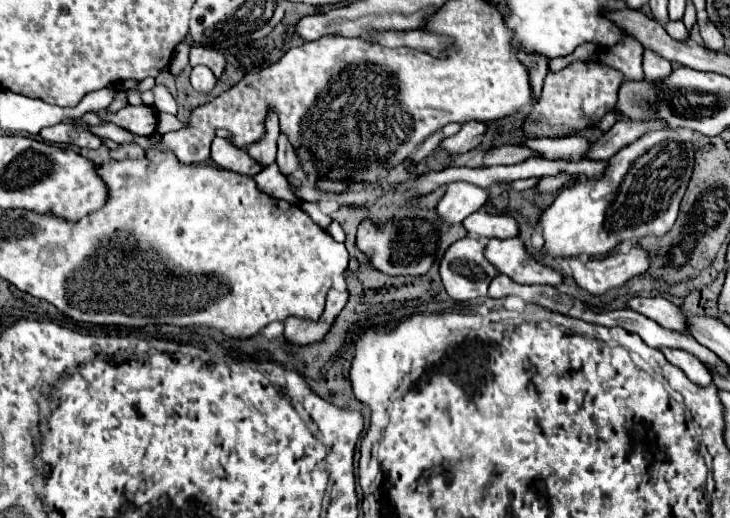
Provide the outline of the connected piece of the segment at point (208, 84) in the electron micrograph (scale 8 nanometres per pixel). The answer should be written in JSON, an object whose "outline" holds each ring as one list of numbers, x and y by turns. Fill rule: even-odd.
{"outline":[[195,66,191,70,191,86,201,92,201,94,209,94,217,84,215,74,207,68,207,66]]}

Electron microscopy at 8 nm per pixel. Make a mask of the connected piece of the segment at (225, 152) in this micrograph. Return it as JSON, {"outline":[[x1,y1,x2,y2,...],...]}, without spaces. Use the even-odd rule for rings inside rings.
{"outline":[[223,138,213,140,211,160,219,168,225,168,225,170,231,170,231,172,237,172,243,176,255,176,257,172,261,172,259,164,255,164,255,160,251,160,243,148,235,148,235,146,227,144,227,140,223,140]]}

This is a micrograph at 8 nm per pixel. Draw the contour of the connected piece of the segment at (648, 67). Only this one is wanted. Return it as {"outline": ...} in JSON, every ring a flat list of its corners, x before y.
{"outline":[[645,50,645,54,643,54,643,72,645,72,647,80,653,80,653,82,663,80,671,74,671,70,673,68,671,68,669,60,663,60,663,58,655,56,655,52]]}

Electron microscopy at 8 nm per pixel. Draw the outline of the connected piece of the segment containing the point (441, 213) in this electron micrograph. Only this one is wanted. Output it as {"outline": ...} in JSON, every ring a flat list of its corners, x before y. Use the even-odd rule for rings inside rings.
{"outline":[[453,182,447,186,445,196,437,204,437,216,447,224,461,224,467,216,477,212,487,200,487,190,469,184,469,182]]}

